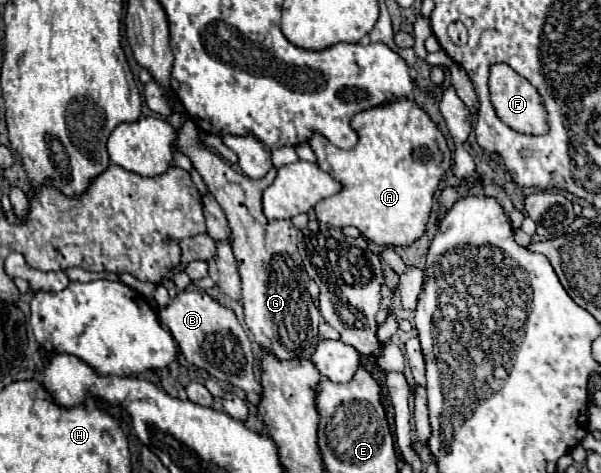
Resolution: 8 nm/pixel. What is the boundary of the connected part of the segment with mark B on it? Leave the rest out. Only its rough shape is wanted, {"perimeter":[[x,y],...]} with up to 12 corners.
{"perimeter":[[185,290],[159,310],[189,362],[245,392],[251,342],[231,308]]}

